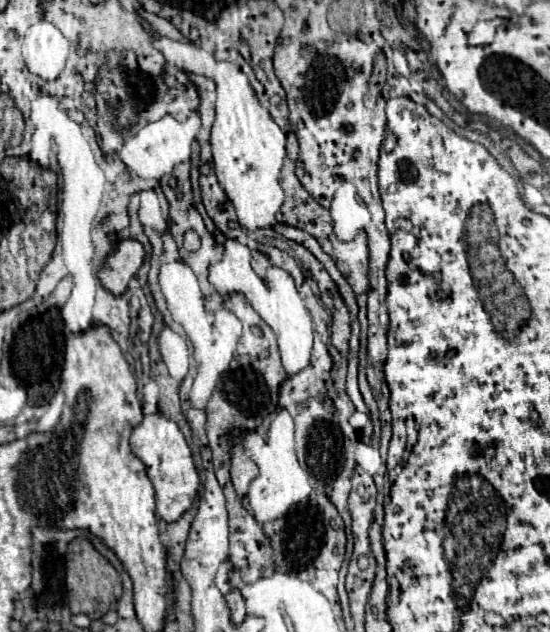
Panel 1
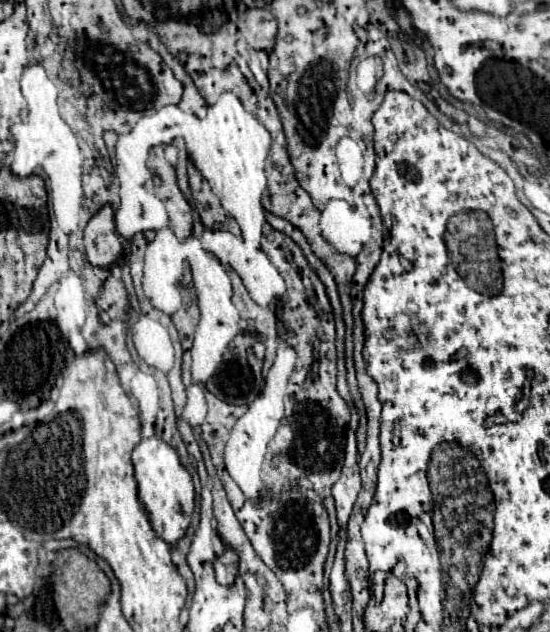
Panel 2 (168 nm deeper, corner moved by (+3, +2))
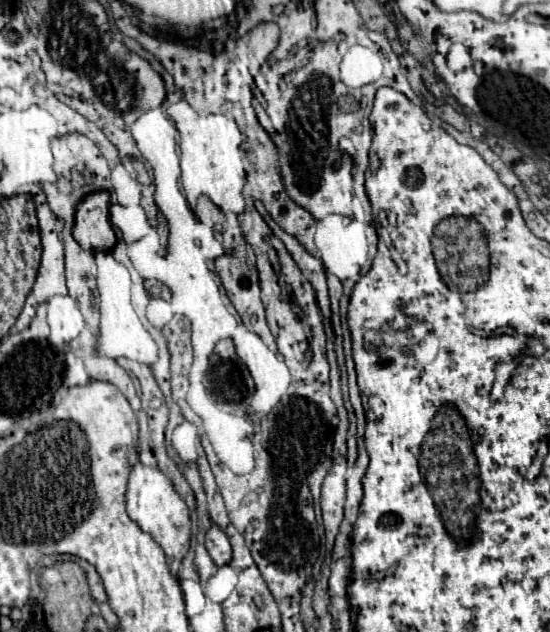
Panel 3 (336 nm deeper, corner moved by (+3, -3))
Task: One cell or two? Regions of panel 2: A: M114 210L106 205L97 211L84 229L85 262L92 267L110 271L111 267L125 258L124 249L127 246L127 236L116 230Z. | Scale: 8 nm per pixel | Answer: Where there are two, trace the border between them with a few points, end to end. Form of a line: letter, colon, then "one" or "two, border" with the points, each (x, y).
A: one

